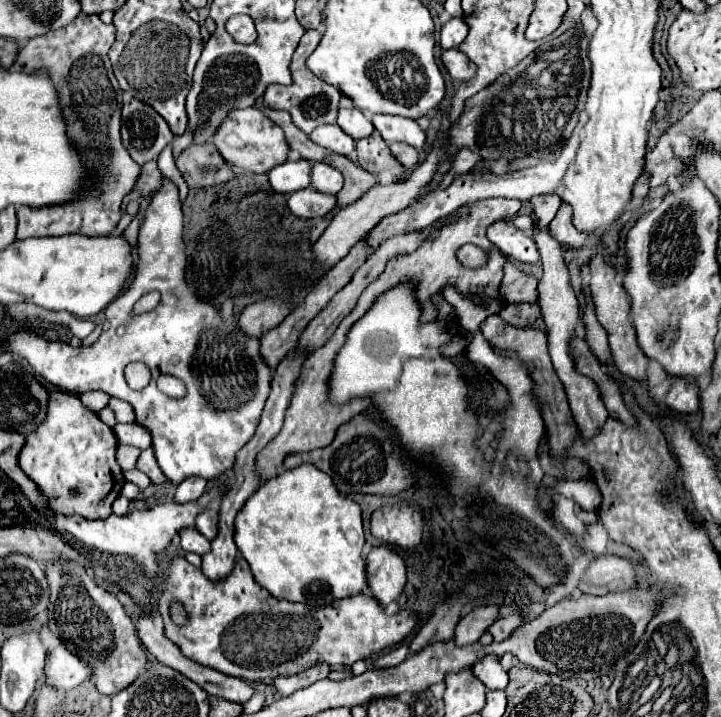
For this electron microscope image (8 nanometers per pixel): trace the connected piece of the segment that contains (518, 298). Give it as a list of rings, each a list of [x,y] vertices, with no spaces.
[[[511,262],[511,274],[504,274],[500,285],[500,295],[504,302],[534,303],[538,300],[538,280],[526,274]]]

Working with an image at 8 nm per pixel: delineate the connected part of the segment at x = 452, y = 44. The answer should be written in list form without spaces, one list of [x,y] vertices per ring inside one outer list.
[[[452,18],[448,24],[444,24],[440,32],[440,44],[444,50],[458,48],[466,36],[468,36],[468,24],[462,18]]]

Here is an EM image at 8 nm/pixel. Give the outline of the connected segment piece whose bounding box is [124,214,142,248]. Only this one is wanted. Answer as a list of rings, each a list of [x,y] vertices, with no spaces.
[[[142,214],[134,216],[134,220],[130,222],[130,226],[124,230],[124,238],[128,240],[128,244],[134,248],[136,246],[136,238],[138,238],[138,228],[140,228],[140,222],[142,222]]]

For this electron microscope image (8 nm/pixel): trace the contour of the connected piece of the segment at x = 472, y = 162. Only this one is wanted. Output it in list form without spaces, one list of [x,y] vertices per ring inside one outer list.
[[[462,148],[458,152],[458,170],[462,170],[462,174],[470,172],[478,162],[480,162],[480,156],[476,152],[472,152],[470,148]]]

